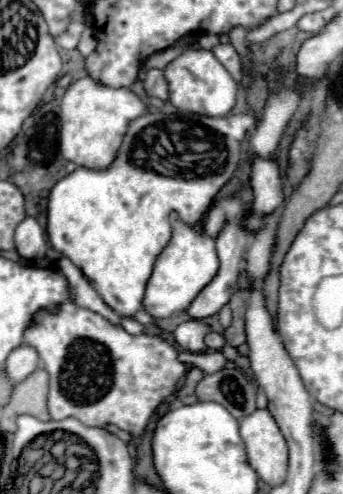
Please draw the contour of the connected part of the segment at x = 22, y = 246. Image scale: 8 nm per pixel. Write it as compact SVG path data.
M28 216L16 228L16 250L26 260L36 260L46 256L46 236L36 218Z

